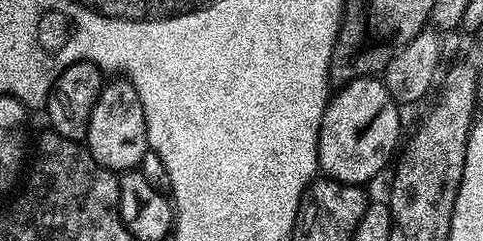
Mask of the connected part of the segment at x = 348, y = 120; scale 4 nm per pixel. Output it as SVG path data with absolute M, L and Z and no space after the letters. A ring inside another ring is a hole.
M363 78L341 85L331 95L322 115L318 135L319 169L329 179L339 180L342 184L369 185L369 180L386 163L389 165L399 151L402 120L398 111L399 105L390 97L381 79Z

